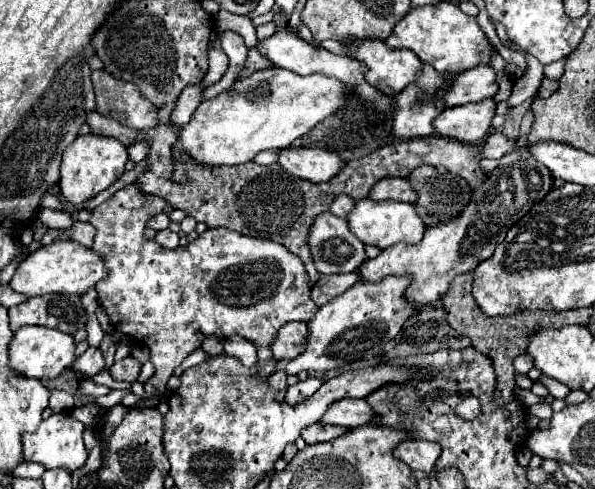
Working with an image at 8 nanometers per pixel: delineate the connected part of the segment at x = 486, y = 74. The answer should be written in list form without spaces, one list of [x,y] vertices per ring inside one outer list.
[[[481,64],[459,74],[455,84],[449,86],[445,92],[439,92],[439,96],[445,102],[445,106],[461,106],[493,96],[497,90],[497,72],[493,70],[493,66]]]

